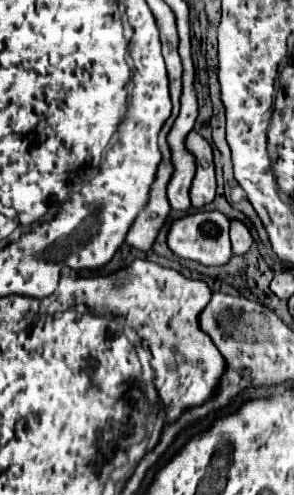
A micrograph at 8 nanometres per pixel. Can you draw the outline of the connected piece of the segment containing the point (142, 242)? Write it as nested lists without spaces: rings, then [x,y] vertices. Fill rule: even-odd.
[[[164,124],[158,132],[158,148],[162,150],[162,162],[158,164],[158,176],[154,178],[154,186],[150,186],[150,198],[142,208],[142,214],[132,222],[130,234],[126,234],[126,242],[142,252],[150,252],[158,230],[164,226],[166,216],[170,212],[170,204],[166,200],[166,184],[172,176],[170,148],[166,144],[166,134],[170,126]]]

